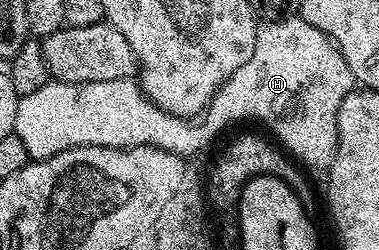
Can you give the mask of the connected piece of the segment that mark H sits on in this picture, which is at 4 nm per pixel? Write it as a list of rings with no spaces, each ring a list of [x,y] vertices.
[[[281,16],[268,19],[257,28],[254,55],[234,71],[228,82],[220,86],[212,96],[212,102],[202,114],[202,119],[175,117],[162,111],[141,91],[135,80],[99,81],[71,85],[65,81],[53,80],[44,85],[34,95],[26,95],[16,102],[16,128],[18,139],[26,147],[29,158],[44,161],[64,149],[83,145],[101,145],[115,149],[129,149],[132,145],[153,145],[171,153],[189,155],[204,149],[227,125],[235,121],[261,121],[266,128],[272,129],[271,136],[287,149],[297,162],[309,165],[312,169],[327,170],[336,154],[338,135],[338,111],[346,95],[354,88],[354,78],[346,59],[331,37],[326,36],[318,27],[305,25],[304,18]]]

